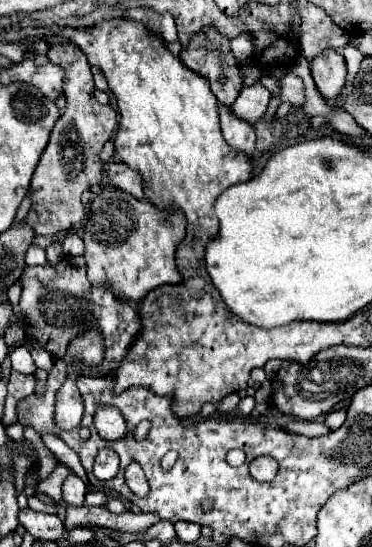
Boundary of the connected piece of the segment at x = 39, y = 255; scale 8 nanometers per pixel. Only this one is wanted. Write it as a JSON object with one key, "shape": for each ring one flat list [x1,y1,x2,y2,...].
{"shape":[[32,244,28,248,28,252,26,252,26,264,40,264,40,266,44,266,46,264,46,252,44,252,44,248]]}

